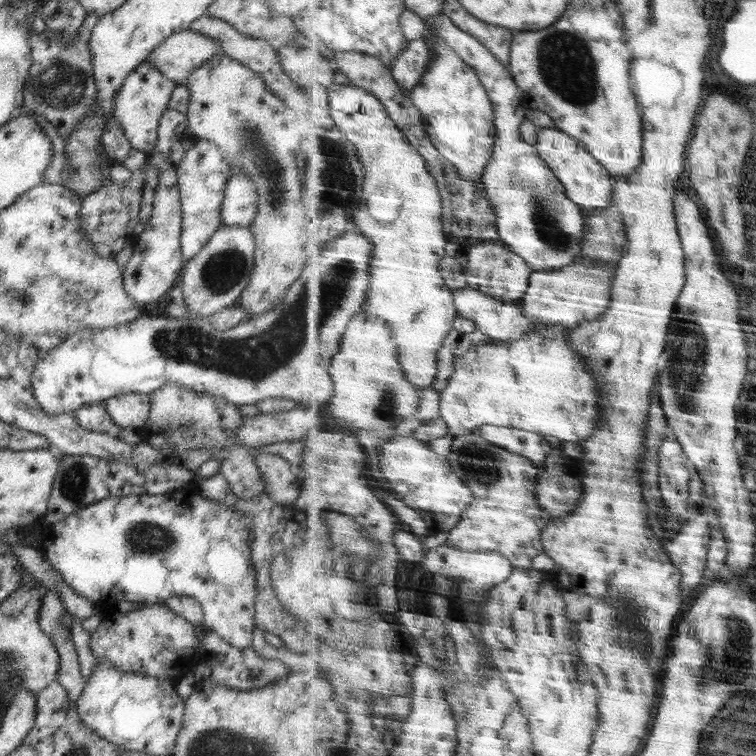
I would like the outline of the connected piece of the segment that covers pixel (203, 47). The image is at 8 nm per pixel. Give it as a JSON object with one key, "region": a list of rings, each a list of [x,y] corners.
{"region":[[[188,30],[162,39],[158,47],[150,52],[146,62],[170,80],[181,84],[195,68],[208,64],[218,55],[222,55],[222,49],[217,40]]]}

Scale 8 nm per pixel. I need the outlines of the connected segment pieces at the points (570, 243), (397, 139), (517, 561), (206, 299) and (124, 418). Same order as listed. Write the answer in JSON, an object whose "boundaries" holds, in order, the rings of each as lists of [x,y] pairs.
{"boundaries":[[[[444,14],[432,19],[430,26],[476,70],[494,101],[497,147],[482,184],[488,200],[495,206],[501,241],[523,256],[535,271],[555,271],[576,264],[583,251],[587,212],[569,197],[566,185],[541,157],[536,145],[522,138],[522,124],[532,104],[526,100],[513,72],[477,36],[462,30]]],[[[347,80],[331,84],[326,90],[330,96],[330,115],[348,138],[357,145],[365,168],[365,193],[362,208],[354,216],[356,226],[370,236],[376,244],[372,260],[372,282],[367,292],[366,308],[385,318],[394,328],[395,339],[401,352],[401,363],[408,380],[425,389],[437,382],[439,373],[439,352],[445,340],[455,329],[455,321],[460,316],[455,294],[446,285],[442,274],[442,262],[447,255],[449,236],[444,232],[445,206],[438,179],[430,172],[426,157],[411,143],[411,140],[398,128],[386,105],[379,96],[360,85]]],[[[478,431],[456,438],[454,454],[450,456],[450,460],[452,460],[454,470],[464,478],[464,482],[470,488],[473,488],[474,503],[463,514],[456,528],[449,532],[446,543],[468,552],[498,551],[505,554],[514,563],[516,569],[531,569],[533,560],[545,552],[543,540],[544,532],[548,528],[547,524],[556,518],[544,510],[540,502],[536,500],[536,486],[538,486],[538,476],[542,474],[542,470],[530,458],[518,456],[511,450],[506,450],[503,446],[486,440]]],[[[222,224],[200,252],[184,263],[177,286],[182,289],[185,305],[192,315],[209,317],[223,308],[236,305],[254,269],[255,240],[249,227]]],[[[139,393],[122,394],[105,400],[103,405],[112,421],[120,428],[146,428],[150,412],[150,397]]]]}

